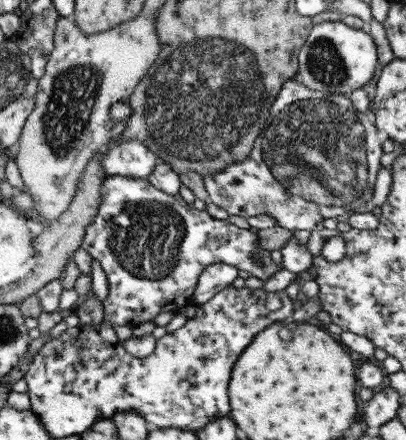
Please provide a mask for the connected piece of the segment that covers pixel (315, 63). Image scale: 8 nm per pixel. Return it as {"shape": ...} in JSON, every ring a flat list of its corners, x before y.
{"shape":[[328,21,314,24,306,41,297,53,297,80,312,91,323,94,349,95,367,86,372,75,378,72,376,48,365,28,357,30,344,22]]}

